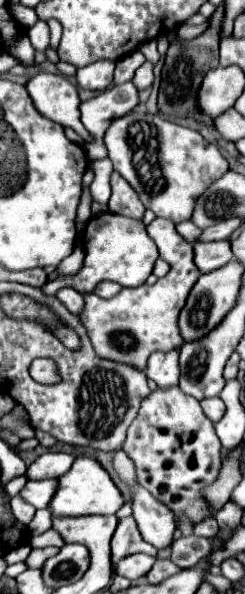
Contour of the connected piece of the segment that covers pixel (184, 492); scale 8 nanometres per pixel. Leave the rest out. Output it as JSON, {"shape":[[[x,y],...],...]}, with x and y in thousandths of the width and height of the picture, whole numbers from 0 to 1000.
{"shape":[[[727,650],[637,653],[588,670],[571,694],[522,721],[498,758],[539,771],[571,818],[710,859],[710,869],[767,869],[792,882],[857,869],[816,825],[865,815],[898,795],[898,741],[873,714],[833,700],[816,677],[759,667]]]}

